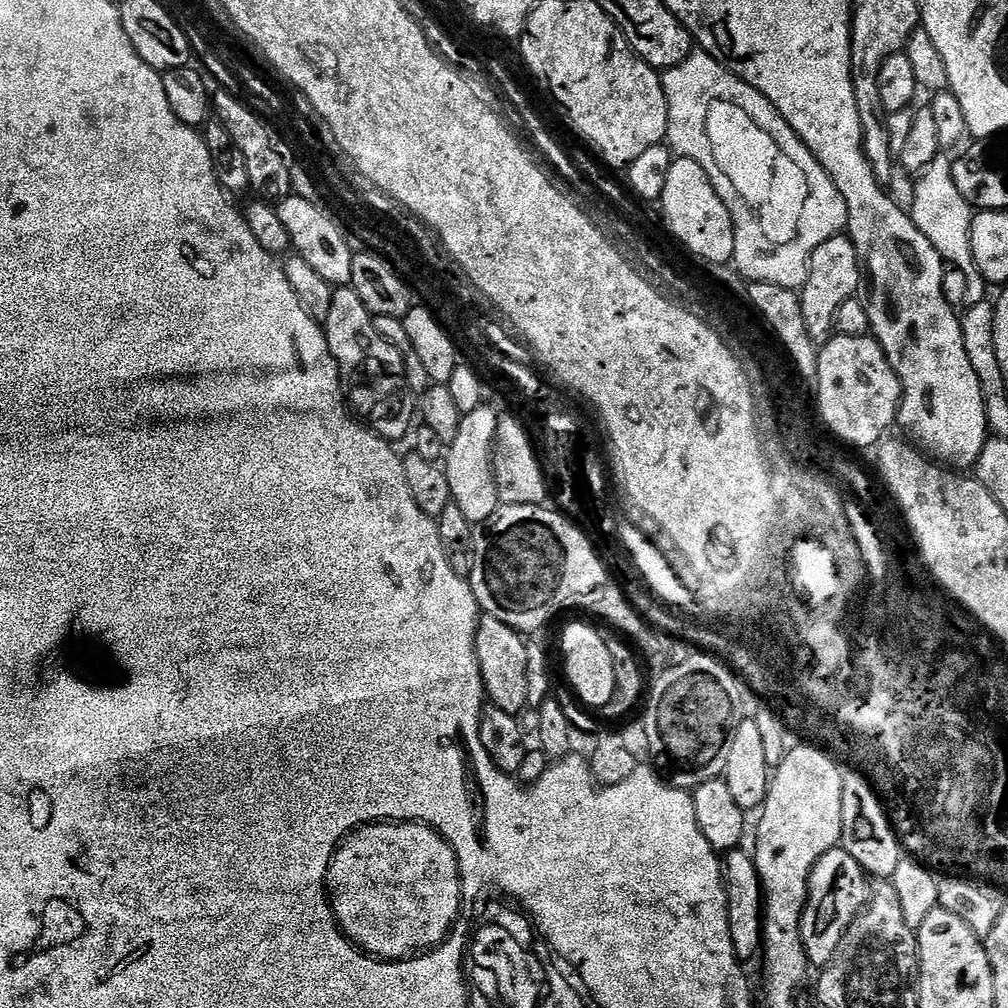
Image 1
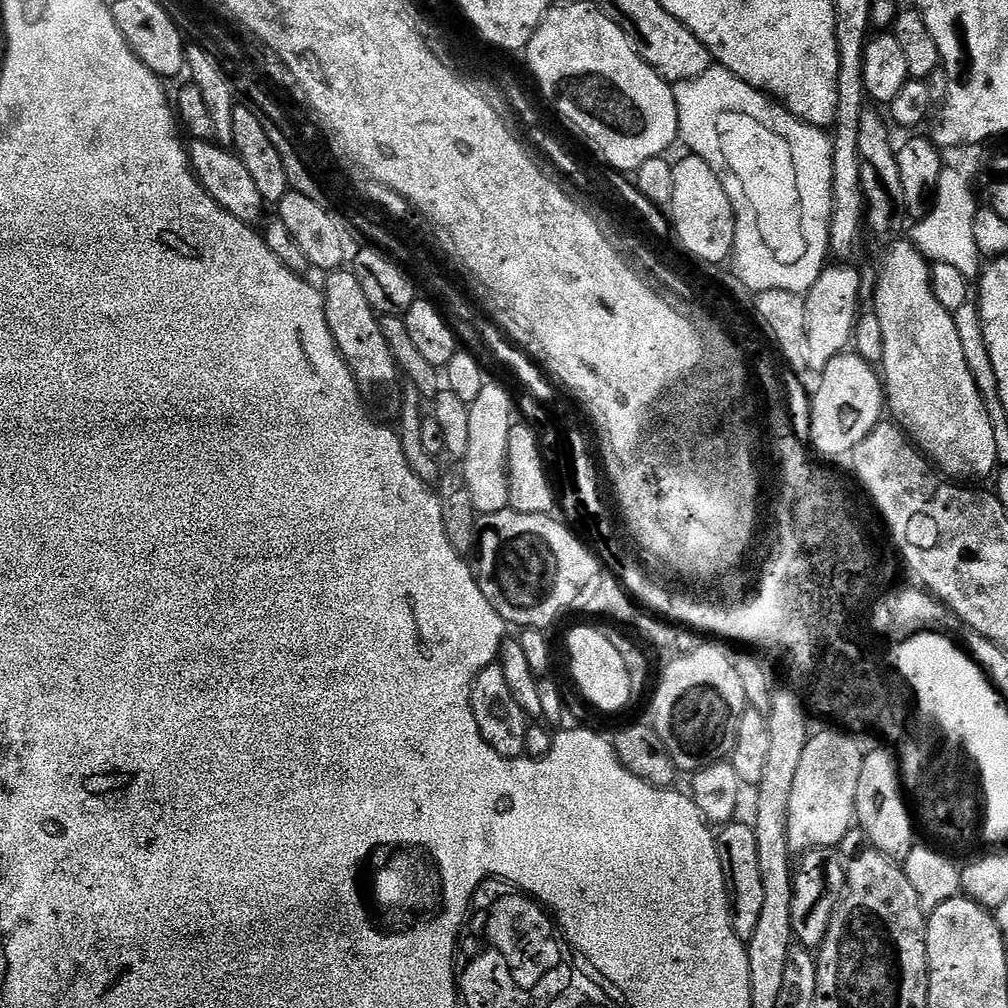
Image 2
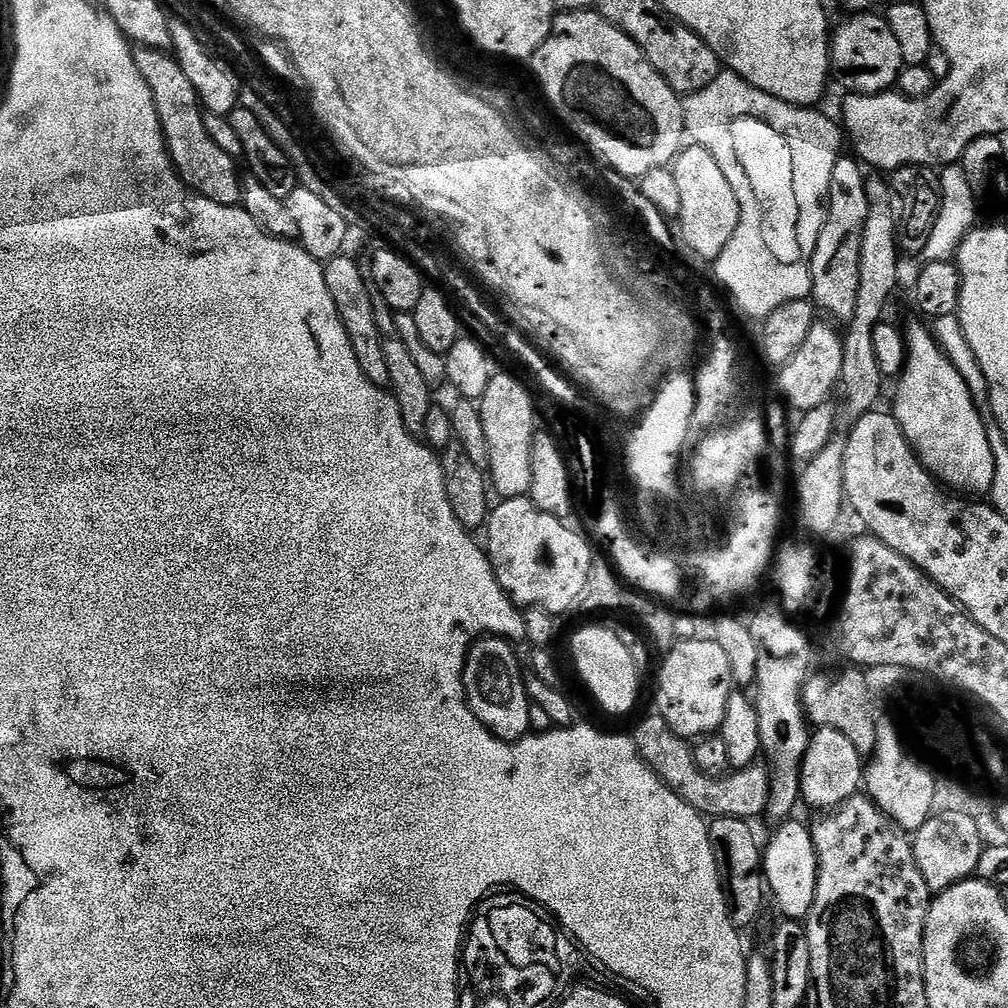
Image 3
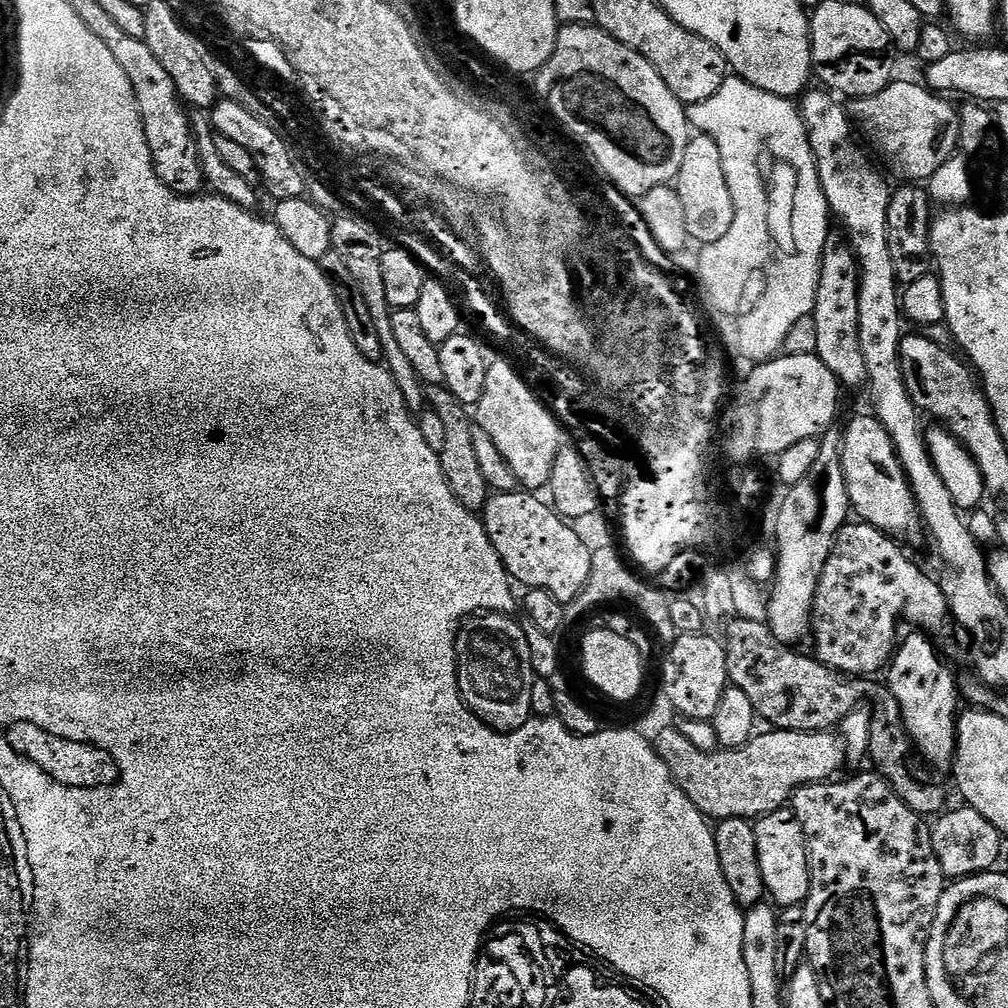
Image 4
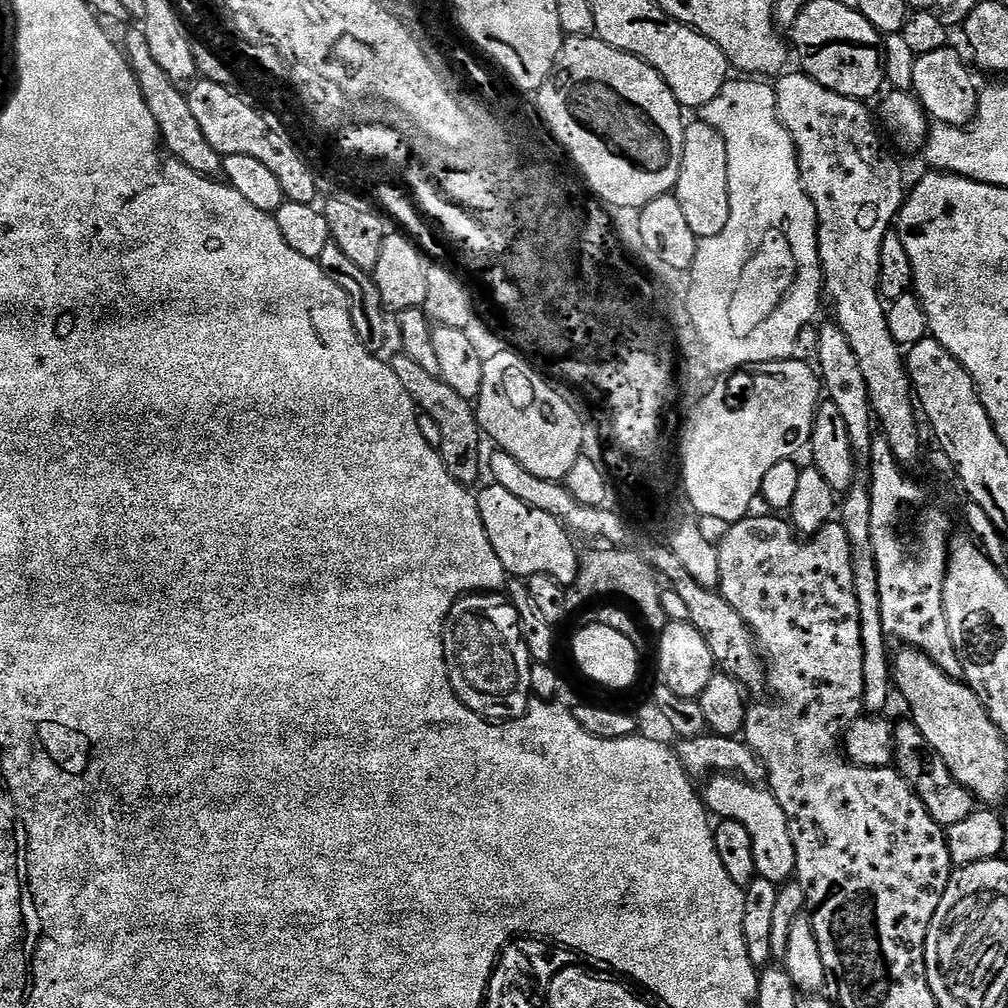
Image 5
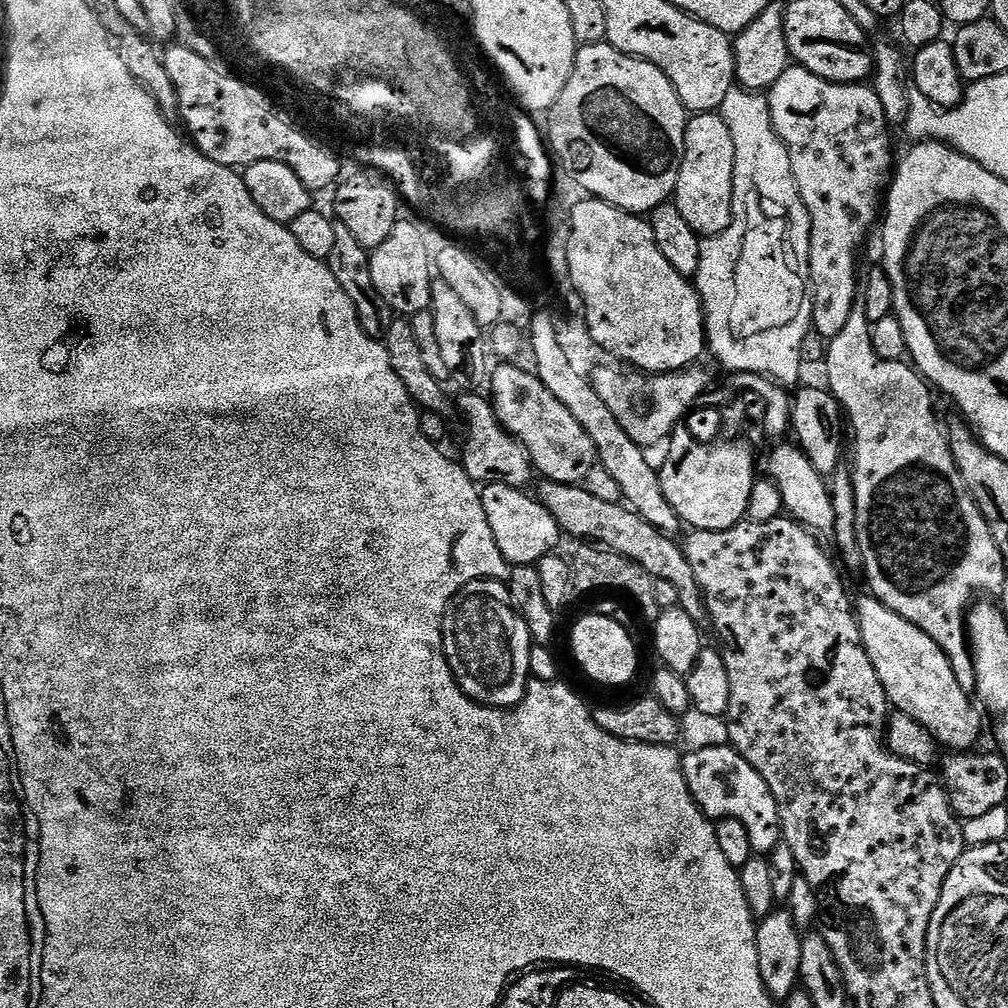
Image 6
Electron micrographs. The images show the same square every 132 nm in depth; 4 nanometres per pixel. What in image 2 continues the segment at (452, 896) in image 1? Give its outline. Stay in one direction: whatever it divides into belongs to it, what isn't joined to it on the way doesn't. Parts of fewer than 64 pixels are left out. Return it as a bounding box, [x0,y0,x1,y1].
[354,840,454,938]

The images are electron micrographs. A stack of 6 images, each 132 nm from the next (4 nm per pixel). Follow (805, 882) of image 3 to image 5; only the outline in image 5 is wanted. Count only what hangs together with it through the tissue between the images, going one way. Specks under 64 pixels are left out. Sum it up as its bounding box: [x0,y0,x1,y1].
[702,774,796,886]

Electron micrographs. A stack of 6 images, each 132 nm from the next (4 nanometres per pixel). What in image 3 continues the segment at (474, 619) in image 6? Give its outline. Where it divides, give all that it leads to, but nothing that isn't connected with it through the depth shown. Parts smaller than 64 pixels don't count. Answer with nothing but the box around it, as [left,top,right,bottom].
[464,636,530,742]

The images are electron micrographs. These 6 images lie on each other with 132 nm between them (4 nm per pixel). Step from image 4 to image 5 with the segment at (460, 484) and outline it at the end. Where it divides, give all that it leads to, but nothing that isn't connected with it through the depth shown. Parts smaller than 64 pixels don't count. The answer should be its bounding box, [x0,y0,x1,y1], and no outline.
[390,354,482,486]

